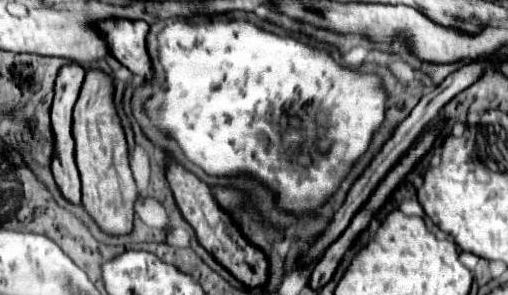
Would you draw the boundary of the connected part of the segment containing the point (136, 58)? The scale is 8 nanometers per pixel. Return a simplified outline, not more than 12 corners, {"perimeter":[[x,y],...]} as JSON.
{"perimeter":[[110,19],[110,53],[134,75],[150,81],[148,23]]}

